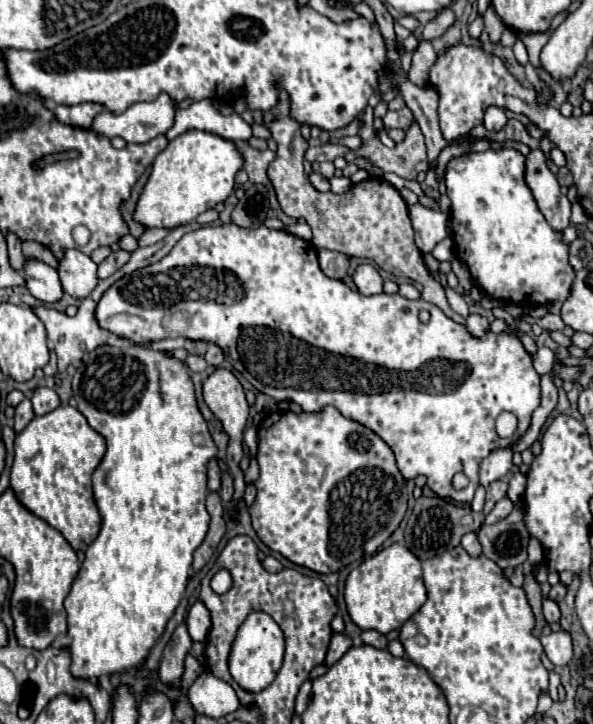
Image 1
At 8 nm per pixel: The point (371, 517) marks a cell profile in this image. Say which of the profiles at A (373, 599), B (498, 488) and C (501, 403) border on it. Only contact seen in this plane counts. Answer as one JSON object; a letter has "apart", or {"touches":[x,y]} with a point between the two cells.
{"A":{"touches":[370,554]},"B":"apart","C":{"touches":[368,429]}}

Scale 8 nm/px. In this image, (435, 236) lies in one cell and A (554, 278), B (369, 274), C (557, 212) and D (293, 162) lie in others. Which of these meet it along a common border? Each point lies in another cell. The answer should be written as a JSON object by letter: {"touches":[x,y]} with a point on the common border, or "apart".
{"A":{"touches":[451,225]},"B":"apart","C":"apart","D":{"touches":[413,232]}}

